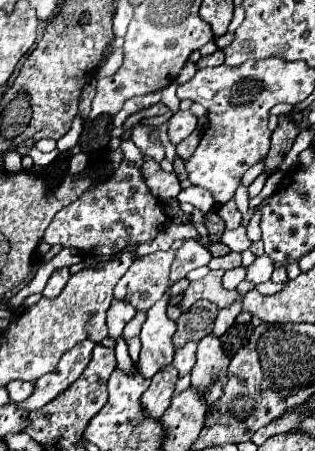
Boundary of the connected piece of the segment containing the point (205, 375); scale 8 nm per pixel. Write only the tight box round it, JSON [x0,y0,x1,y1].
[192,334,230,410]

